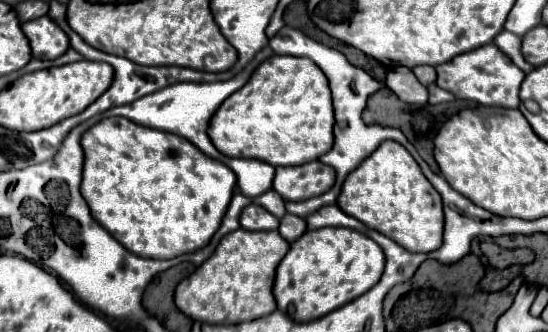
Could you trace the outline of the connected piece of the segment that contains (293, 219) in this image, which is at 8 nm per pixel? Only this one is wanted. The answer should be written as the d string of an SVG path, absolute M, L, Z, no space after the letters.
M284 214L284 216L280 218L280 228L278 228L278 232L282 234L284 240L294 242L296 238L300 238L300 234L306 232L306 220L300 218L300 216L296 216L296 214Z

